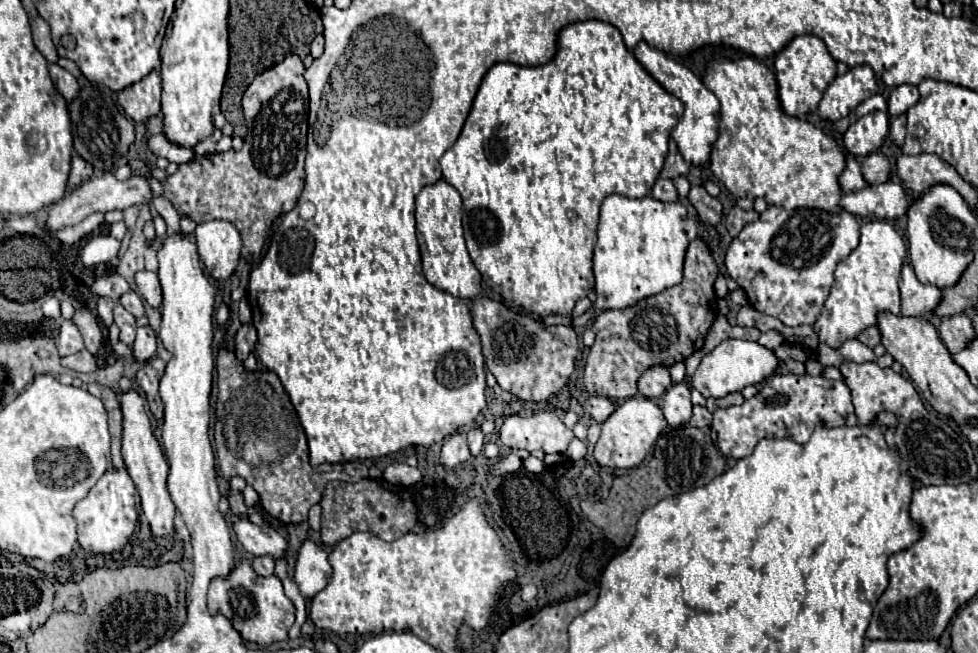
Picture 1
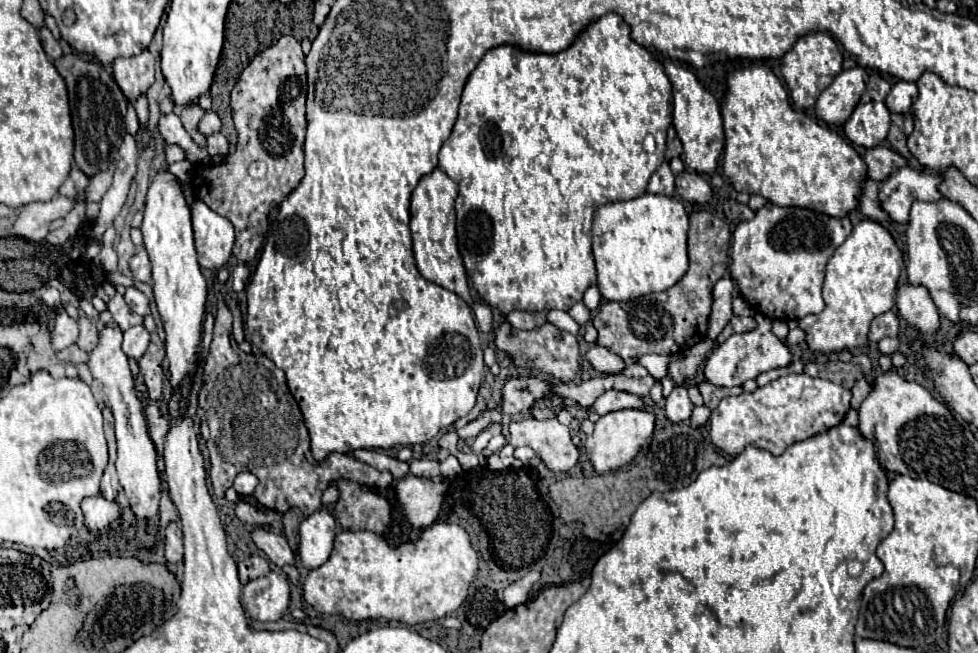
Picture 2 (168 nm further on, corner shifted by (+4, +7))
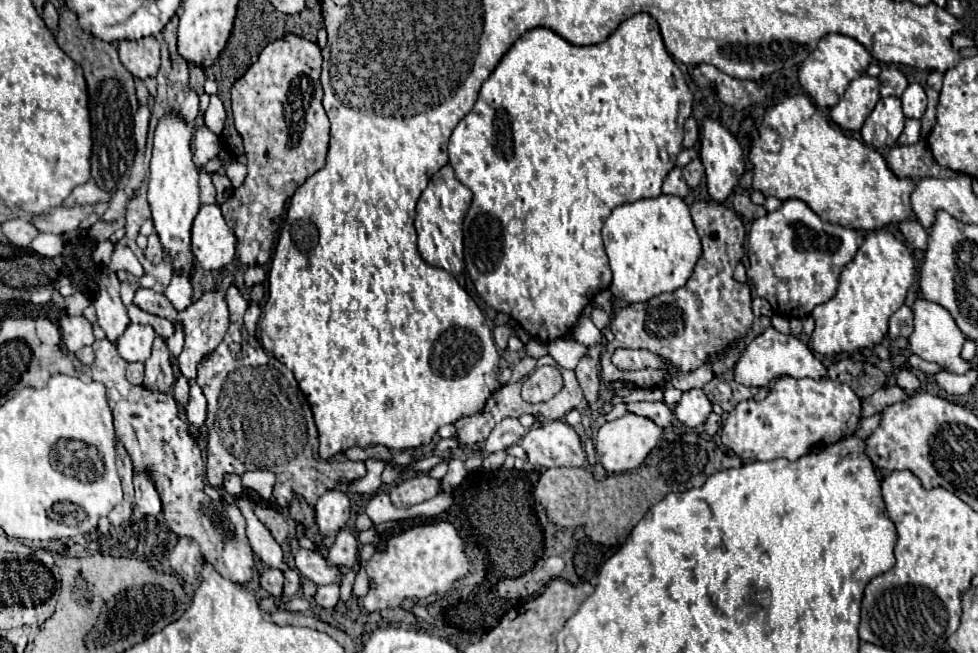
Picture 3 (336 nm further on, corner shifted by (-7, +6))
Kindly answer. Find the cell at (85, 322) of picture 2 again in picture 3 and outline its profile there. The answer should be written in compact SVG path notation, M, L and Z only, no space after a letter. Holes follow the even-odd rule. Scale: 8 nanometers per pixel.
M94 341L94 363L90 377L108 389L108 403L114 415L116 439L126 447L134 473L148 471L162 501L166 525L178 537L192 537L198 541L204 561L210 563L222 577L244 587L252 579L254 551L246 537L246 521L236 505L214 503L204 493L204 461L196 439L188 433L188 425L178 417L178 405L172 393L154 393L132 385L126 379L126 361L116 355L116 347L108 341Z

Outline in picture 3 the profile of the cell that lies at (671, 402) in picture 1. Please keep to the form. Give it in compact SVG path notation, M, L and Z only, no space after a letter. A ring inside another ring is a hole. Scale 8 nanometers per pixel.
M690 389L682 395L680 403L676 405L676 417L686 425L696 429L698 425L704 425L708 415L712 411L712 403L706 397L706 393L702 389Z

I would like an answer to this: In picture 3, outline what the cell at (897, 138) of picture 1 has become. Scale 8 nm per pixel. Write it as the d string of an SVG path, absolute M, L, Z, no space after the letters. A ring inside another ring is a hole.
M906 119L906 127L902 135L898 137L898 145L914 145L920 141L920 121L918 119Z

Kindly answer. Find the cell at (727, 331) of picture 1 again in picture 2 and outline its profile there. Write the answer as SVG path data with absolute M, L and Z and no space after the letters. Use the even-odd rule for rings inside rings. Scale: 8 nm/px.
M735 316L733 320L729 320L729 324L723 328L723 332L717 336L717 342L723 342L725 338L729 338L735 332L749 332L757 328L757 322L753 316Z

